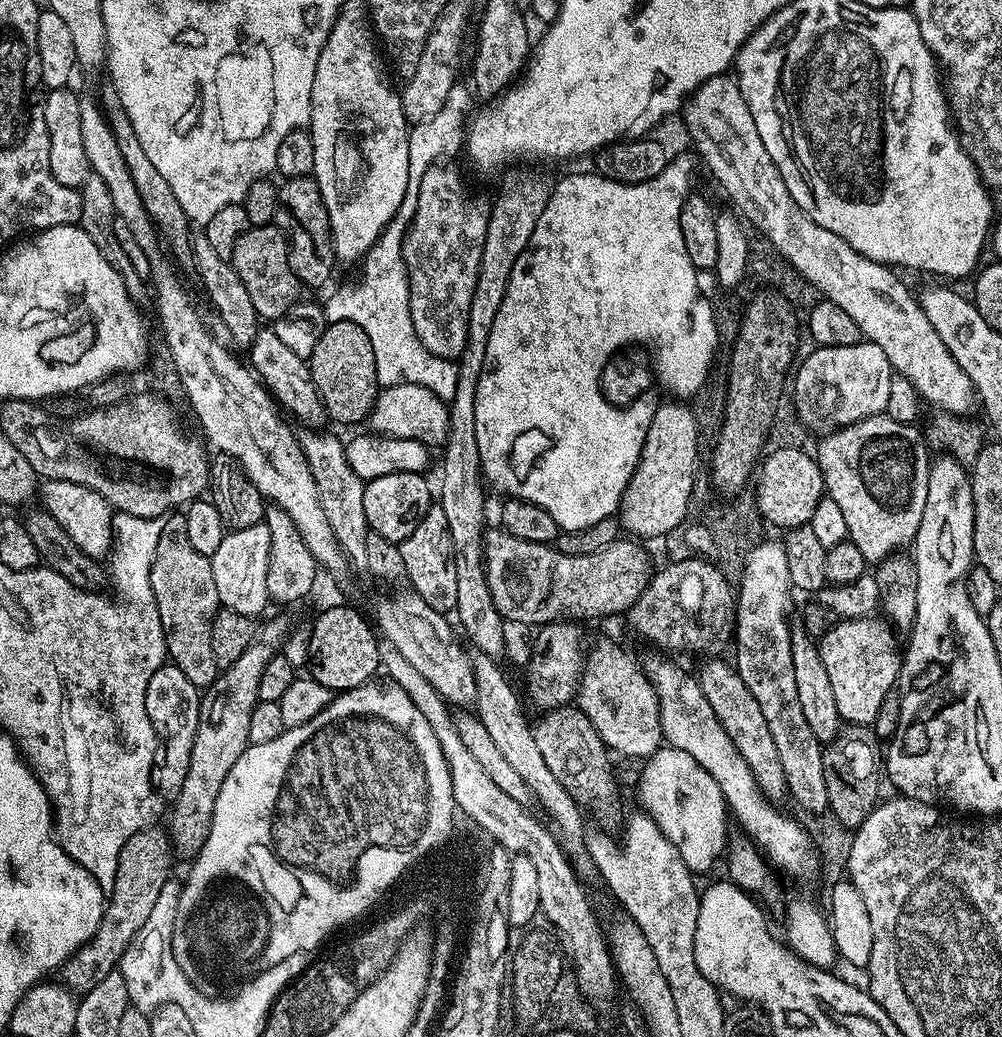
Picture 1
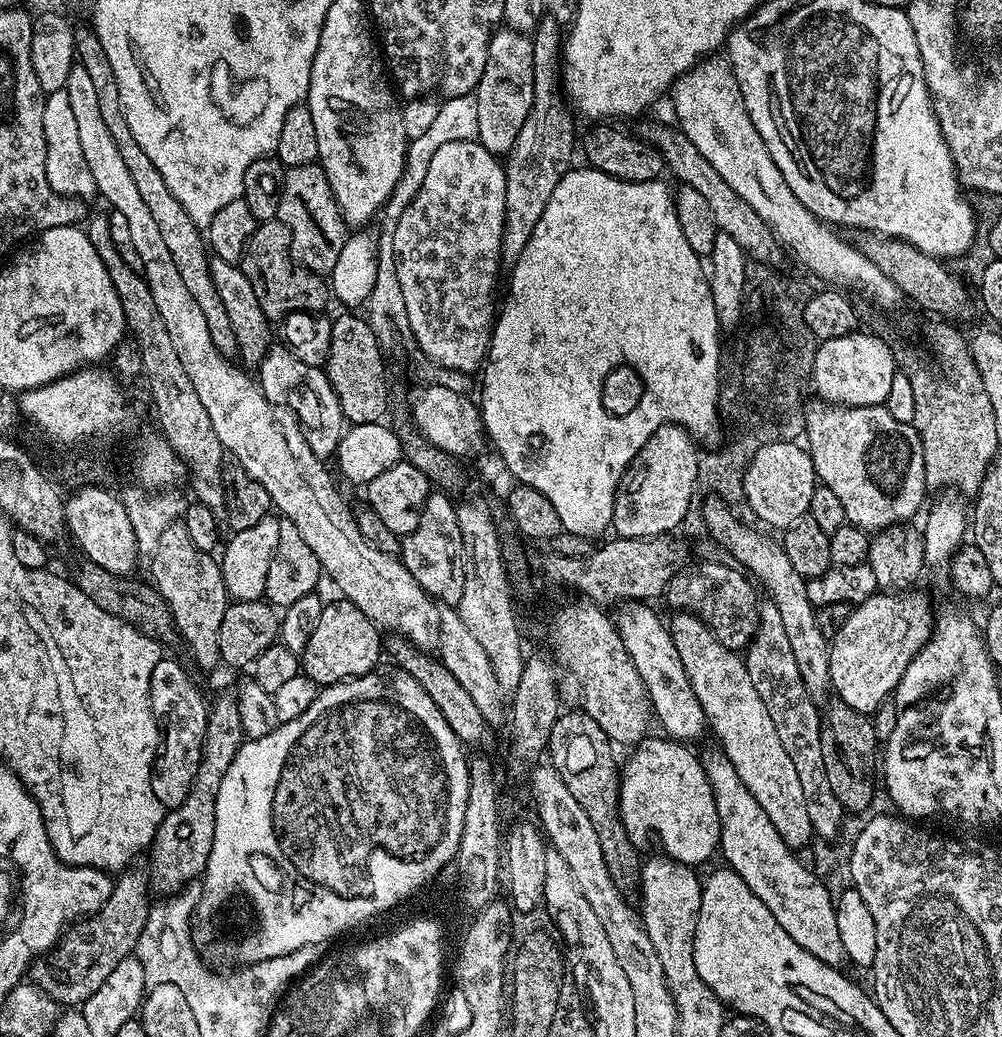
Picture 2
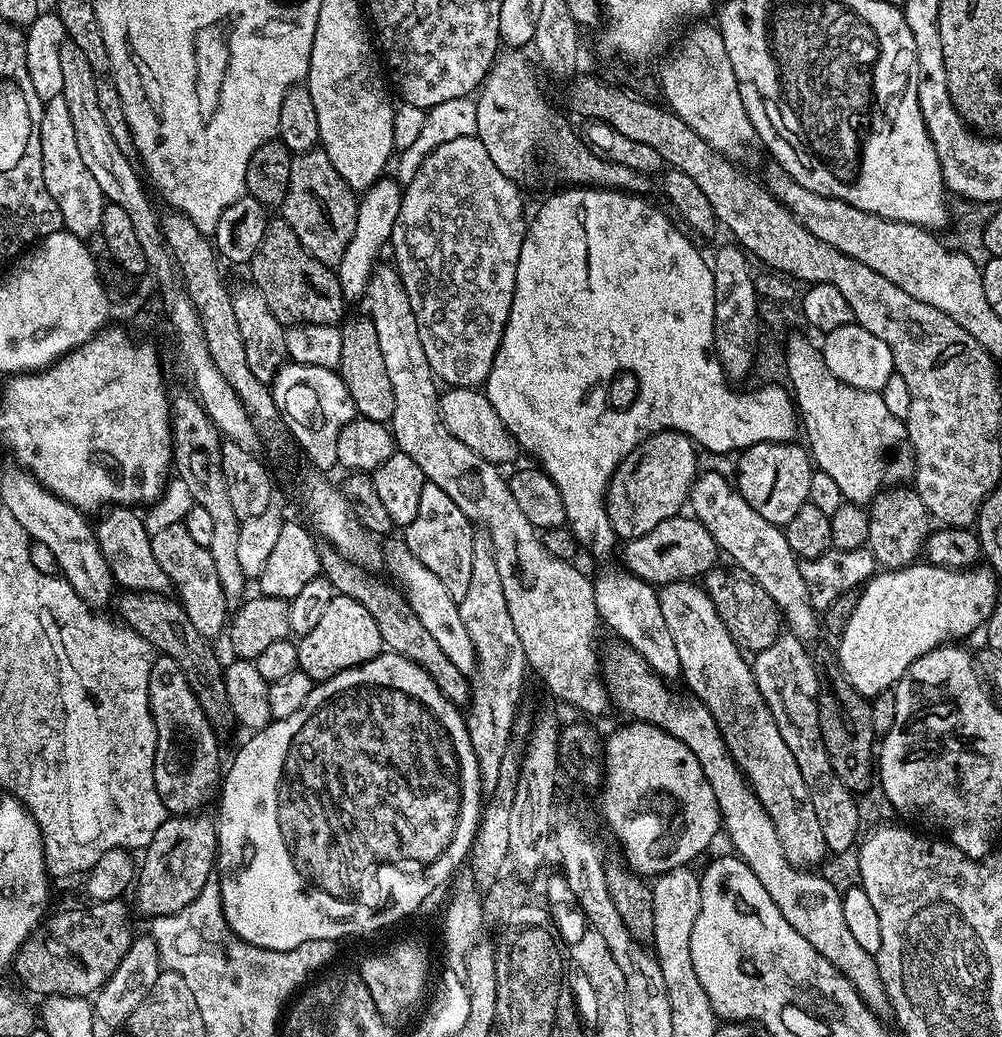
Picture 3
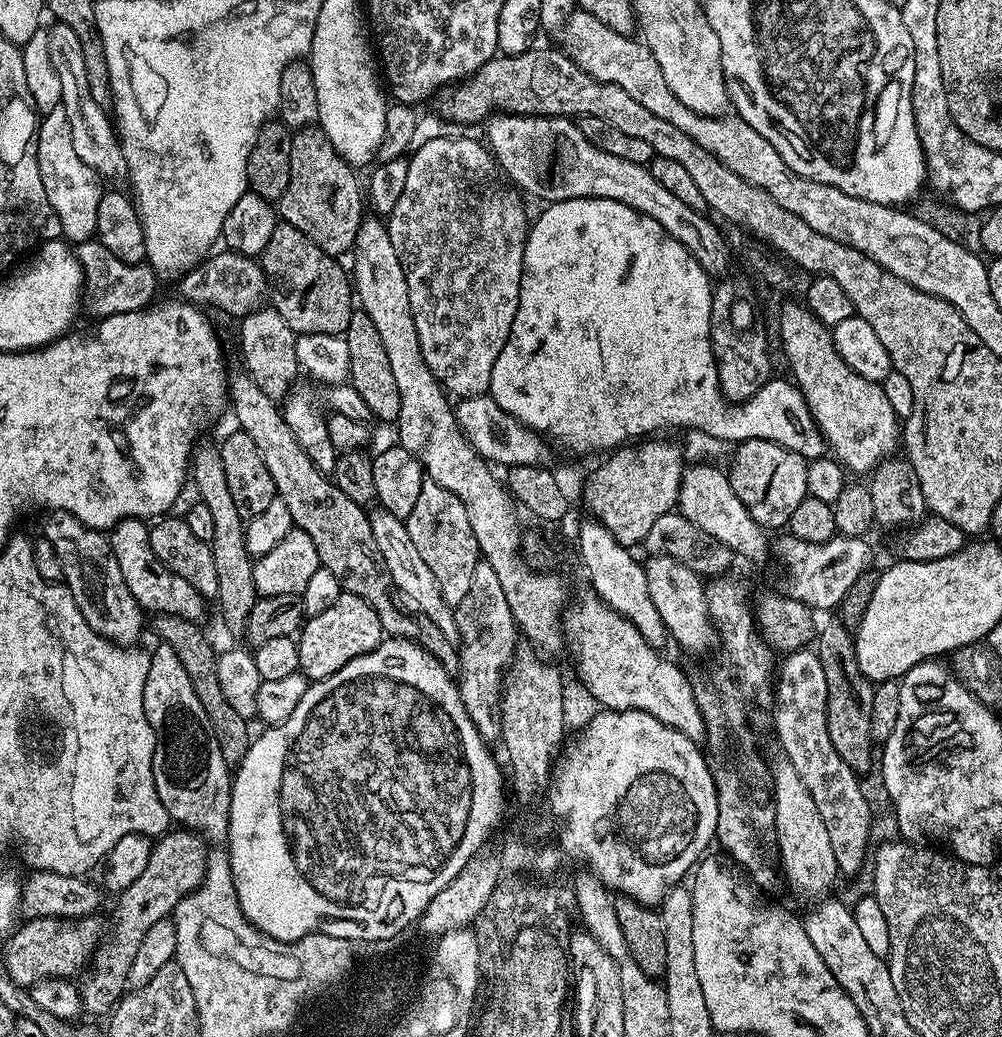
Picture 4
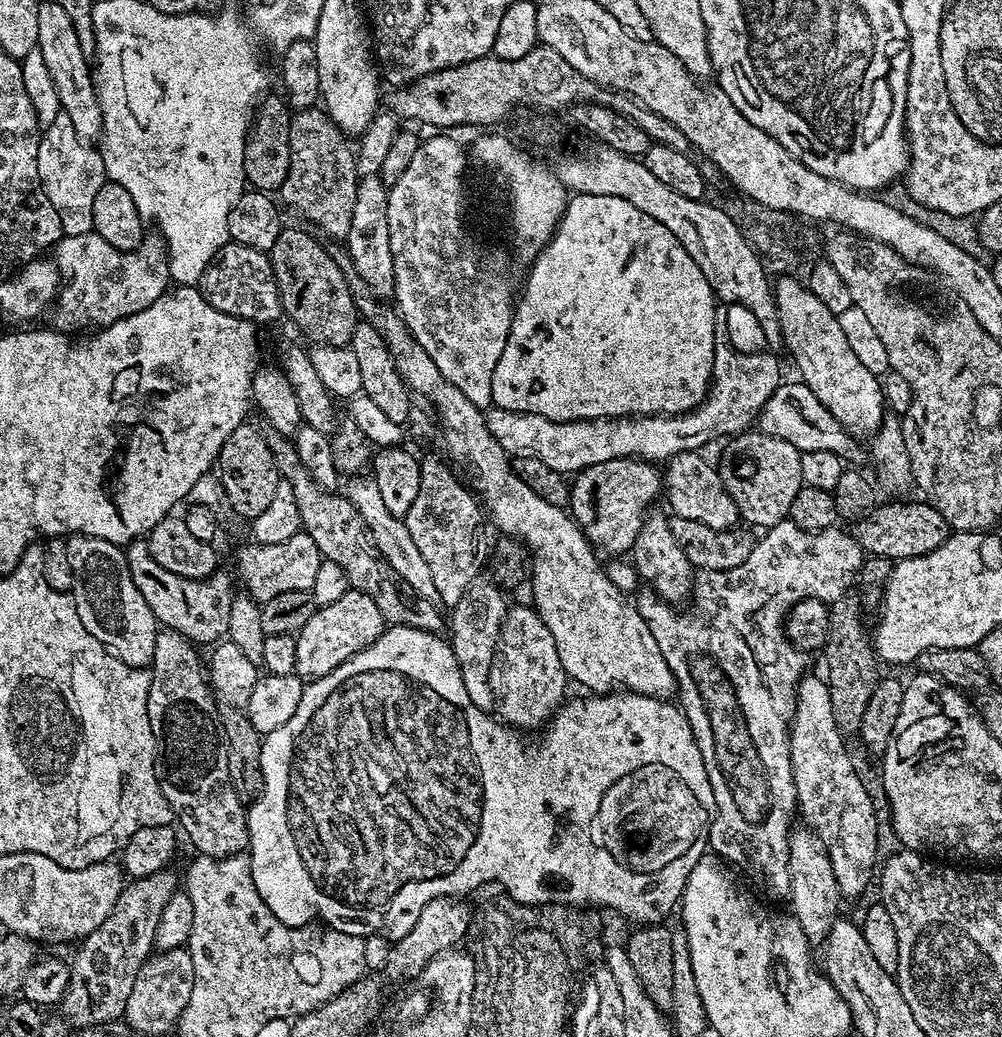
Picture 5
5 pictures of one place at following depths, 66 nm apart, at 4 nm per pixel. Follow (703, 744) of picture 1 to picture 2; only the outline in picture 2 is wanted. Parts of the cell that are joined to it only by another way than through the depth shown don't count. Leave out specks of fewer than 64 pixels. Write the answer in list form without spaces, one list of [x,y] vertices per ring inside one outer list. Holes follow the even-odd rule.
[[[624,602],[615,613],[614,623],[622,638],[622,646],[626,646],[626,654],[630,654],[630,662],[634,662],[634,670],[644,683],[648,692],[648,703],[651,711],[660,719],[667,735],[677,742],[692,742],[695,736],[706,732],[704,711],[694,698],[694,690],[690,686],[690,678],[686,678],[686,670],[682,666],[682,658],[678,658],[678,646],[674,646],[671,631],[660,621],[658,613],[648,602]]]

